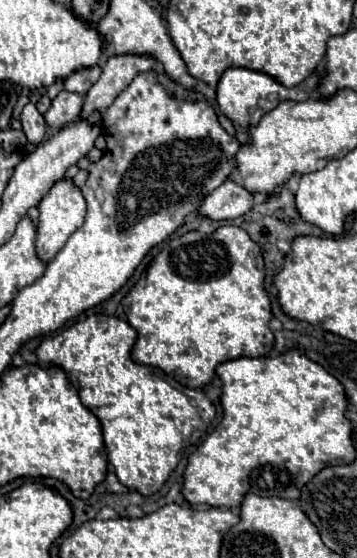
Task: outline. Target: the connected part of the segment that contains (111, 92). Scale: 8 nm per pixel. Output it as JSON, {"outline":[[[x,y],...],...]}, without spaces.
{"outline":[[[114,55],[106,59],[102,67],[102,77],[86,93],[84,107],[78,119],[88,119],[94,111],[106,111],[114,103],[118,93],[126,89],[126,85],[130,85],[134,75],[152,71],[154,65],[156,61],[144,55]]]}

